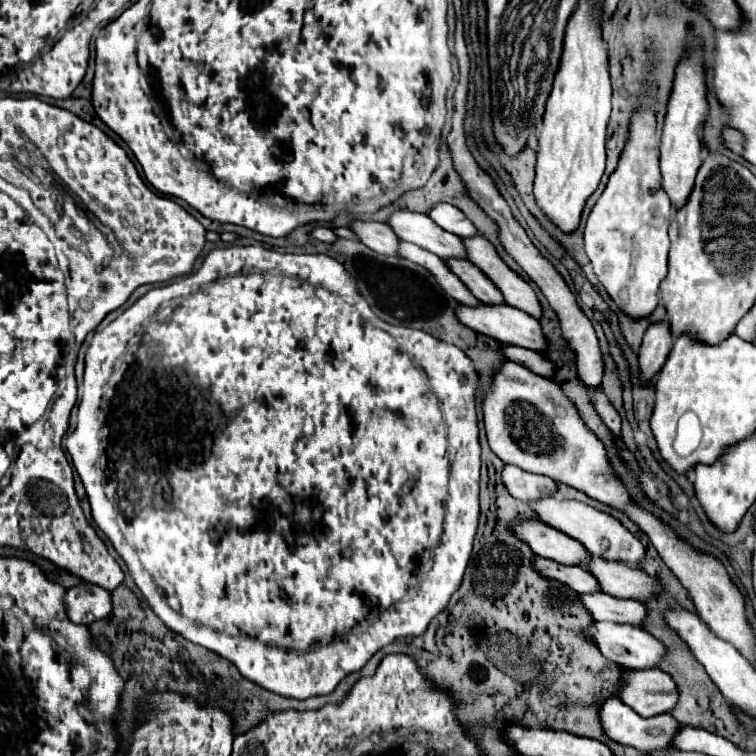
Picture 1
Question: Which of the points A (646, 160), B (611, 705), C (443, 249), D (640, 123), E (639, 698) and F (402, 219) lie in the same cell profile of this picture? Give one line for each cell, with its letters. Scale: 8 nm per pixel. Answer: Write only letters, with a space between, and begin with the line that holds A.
A D
B
C F
E

